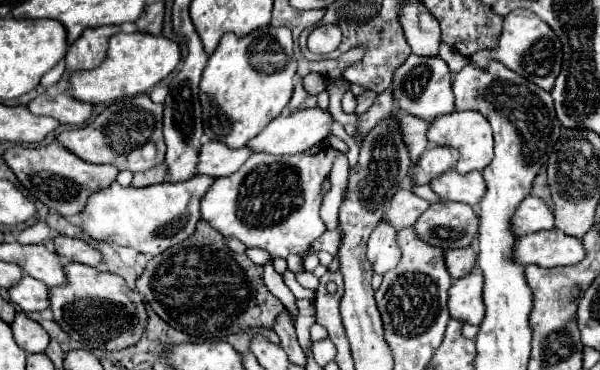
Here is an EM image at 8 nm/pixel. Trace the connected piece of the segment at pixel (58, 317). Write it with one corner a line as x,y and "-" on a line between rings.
67,263
65,271
67,285
49,289
49,301
55,321
71,339
83,343
87,349
105,351
121,351
139,343
149,315
143,301
129,297
129,287
123,277
81,263

